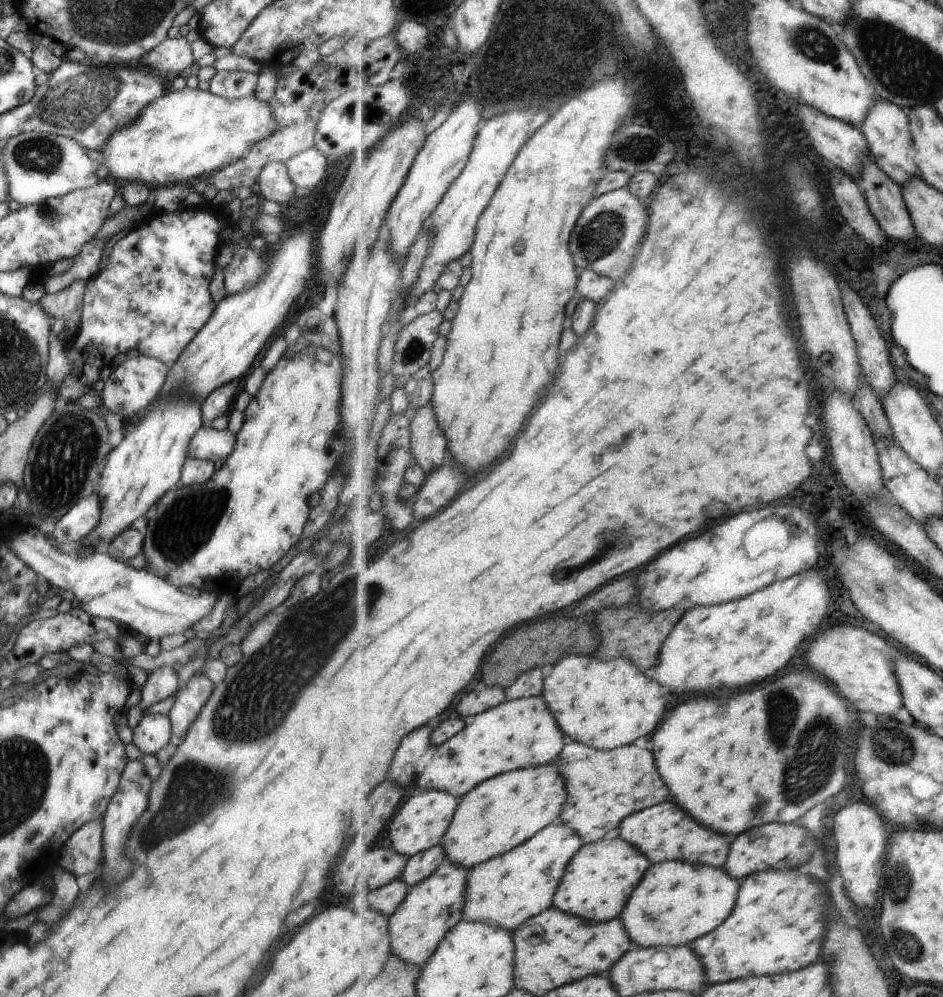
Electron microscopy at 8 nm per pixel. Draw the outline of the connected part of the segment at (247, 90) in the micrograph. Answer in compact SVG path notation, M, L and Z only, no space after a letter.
M216 71L209 80L209 91L216 96L237 99L255 94L259 73Z

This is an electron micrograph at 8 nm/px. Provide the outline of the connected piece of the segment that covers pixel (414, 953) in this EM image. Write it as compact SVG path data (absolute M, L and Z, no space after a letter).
M447 861L429 879L411 888L398 912L391 916L394 955L398 955L413 967L424 968L431 962L443 940L464 921L469 872L467 868Z

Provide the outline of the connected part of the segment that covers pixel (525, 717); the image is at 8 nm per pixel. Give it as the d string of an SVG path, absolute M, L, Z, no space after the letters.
M543 696L506 701L477 716L464 732L437 747L433 761L418 774L415 790L440 789L464 798L487 780L504 773L553 763L566 746L566 734Z

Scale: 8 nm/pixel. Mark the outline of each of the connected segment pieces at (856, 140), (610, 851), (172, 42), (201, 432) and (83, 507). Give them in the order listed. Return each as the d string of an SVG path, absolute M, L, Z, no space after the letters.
M798 102L798 114L800 114L804 131L807 132L809 138L812 138L814 148L824 158L828 158L837 167L844 169L854 178L856 175L863 175L867 168L867 160L874 159L874 156L871 154L870 141L860 127L830 116L828 113L822 112L819 108L807 103Z
M619 835L583 846L572 859L556 895L556 906L589 921L610 922L621 918L636 888L651 870L651 860Z
M166 37L160 44L157 44L150 52L147 52L140 60L156 74L179 75L194 62L192 47L186 37Z
M202 425L190 439L187 456L212 461L225 460L236 442L227 429L218 430L211 425Z
M93 492L61 516L50 528L50 534L59 544L78 542L99 524L100 513L99 494Z

